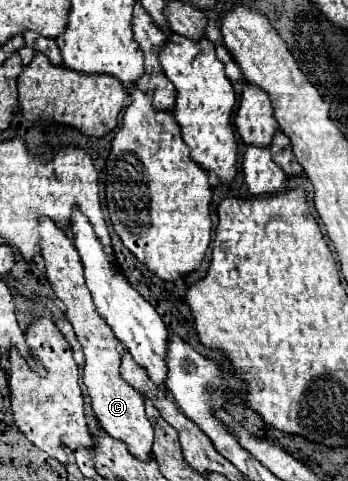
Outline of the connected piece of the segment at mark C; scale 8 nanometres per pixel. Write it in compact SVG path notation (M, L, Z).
M39 217L39 235L41 235L41 257L43 257L43 263L47 269L47 279L53 287L57 299L63 301L65 315L71 321L77 341L85 353L83 381L85 381L89 397L91 397L93 413L95 413L99 425L111 437L125 441L129 451L135 457L145 459L153 445L153 427L145 415L143 399L139 397L139 393L135 393L135 389L131 389L131 385L127 385L127 381L123 381L123 377L119 373L121 347L119 347L115 335L111 333L111 329L107 327L107 323L103 323L103 317L99 317L95 303L91 301L91 291L85 285L83 265L77 255L77 249L69 241L65 231L61 227L57 227L55 221L51 221L51 217Z

